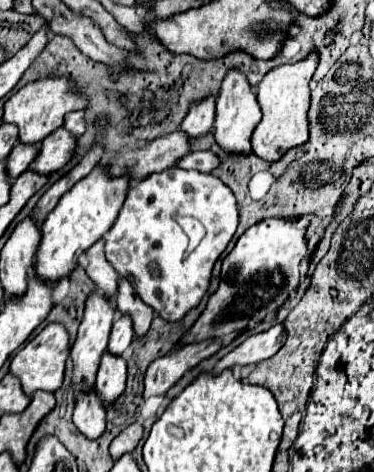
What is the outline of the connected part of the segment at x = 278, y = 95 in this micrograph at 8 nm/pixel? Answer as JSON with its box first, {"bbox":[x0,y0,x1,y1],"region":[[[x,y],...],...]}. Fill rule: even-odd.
{"bbox":[252,50,318,162],"region":[[[312,50],[304,60],[272,68],[258,84],[258,102],[262,108],[262,120],[252,134],[252,150],[260,158],[274,162],[288,148],[304,144],[308,140],[308,106],[310,106],[308,84],[316,66],[318,66],[318,52]]]}

